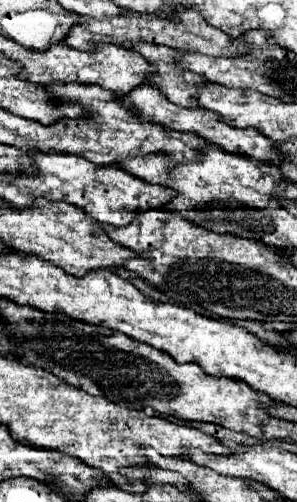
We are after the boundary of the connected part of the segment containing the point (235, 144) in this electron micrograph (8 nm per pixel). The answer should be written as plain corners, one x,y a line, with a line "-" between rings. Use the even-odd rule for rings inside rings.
138,86
134,88
130,94
124,96
124,108
134,108
138,110
142,120
150,120
150,122
158,122
170,130
178,130
178,132
194,132
198,136
202,136
204,140
220,146
226,152
232,154
242,154
242,156
250,156
256,158
260,162
270,162
274,160
274,156
278,156
278,152
274,152
274,142
266,136
262,136
262,132
250,128
250,130
240,130
234,128
230,124
226,124
224,120
218,120
218,116
214,116
214,112
206,112
204,108
198,110
190,110
190,108
182,108
172,104
170,100
166,100
166,96
154,88
154,86

